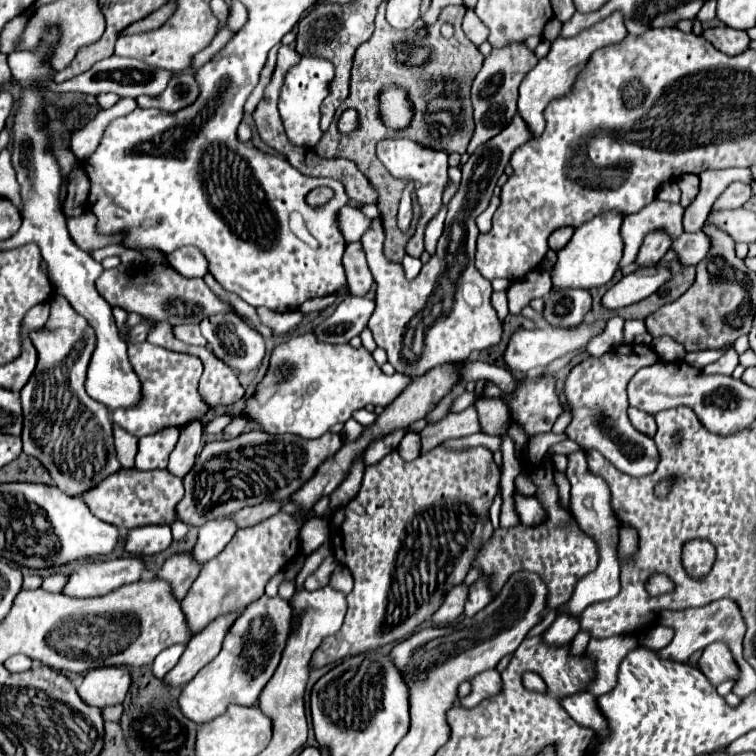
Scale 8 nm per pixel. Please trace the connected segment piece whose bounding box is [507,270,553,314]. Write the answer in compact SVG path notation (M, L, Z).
M533 270L517 284L513 284L507 292L509 296L509 314L519 314L523 306L529 304L533 298L545 298L551 290L551 278L545 270Z

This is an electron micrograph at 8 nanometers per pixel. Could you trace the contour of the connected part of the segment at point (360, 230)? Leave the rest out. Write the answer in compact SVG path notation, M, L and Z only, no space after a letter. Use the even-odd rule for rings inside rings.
M345 206L339 214L339 226L347 242L357 242L371 226L371 218L367 218L359 206Z

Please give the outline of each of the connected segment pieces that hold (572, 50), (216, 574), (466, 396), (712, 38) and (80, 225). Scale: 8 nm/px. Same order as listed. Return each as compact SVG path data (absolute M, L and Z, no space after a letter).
M613 12L605 20L601 20L595 26L583 30L581 34L577 34L573 38L557 38L553 42L551 52L537 62L537 66L523 78L523 82L519 86L519 114L527 122L533 136L541 136L541 132L545 130L543 110L547 108L547 104L555 98L563 98L563 96L569 94L569 90L573 88L579 72L585 70L591 54L595 50L603 48L603 46L621 42L625 36L627 36L627 30L625 30L625 24L623 24L623 14Z
M279 512L261 524L241 528L229 546L223 548L213 560L209 560L199 578L189 588L187 596L181 602L185 610L189 628L197 634L203 626L207 626L213 618L233 612L237 608L245 608L247 604L259 600L263 596L265 584L281 572L299 552L299 528L301 522L285 512Z
M465 392L461 396L457 397L454 402L451 405L451 412L452 413L459 413L463 410L465 410L467 407L469 407L475 398L477 397L477 394L472 392Z
M727 26L705 30L703 36L705 36L717 50L721 50L721 52L727 54L727 56L737 56L737 54L749 50L749 42L751 42L751 38L747 36L745 30L735 30L735 28L727 28Z
M83 212L79 216L67 216L67 230L71 240L87 254L97 248L105 248L109 244L119 244L117 238L101 238L93 230L93 214Z

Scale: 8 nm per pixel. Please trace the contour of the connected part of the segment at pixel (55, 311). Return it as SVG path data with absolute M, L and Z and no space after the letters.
M56 295L50 303L49 320L41 330L33 330L29 334L35 350L37 350L37 366L31 374L29 382L21 390L21 404L23 404L23 452L41 460L41 464L51 472L57 488L61 488L69 496L81 496L89 486L95 486L109 474L121 468L115 446L113 446L113 426L109 418L109 410L85 392L85 372L89 358L95 350L95 330L87 324L83 316L79 316L64 296Z

